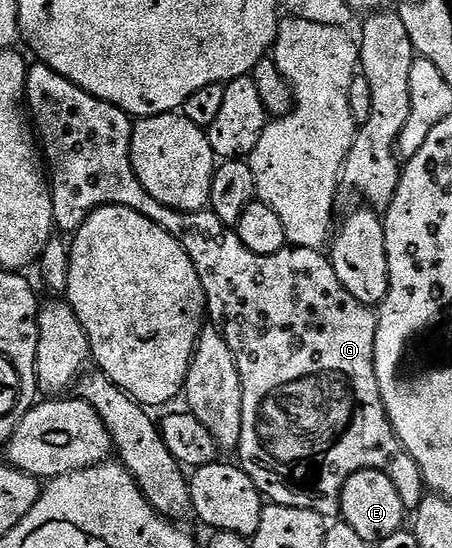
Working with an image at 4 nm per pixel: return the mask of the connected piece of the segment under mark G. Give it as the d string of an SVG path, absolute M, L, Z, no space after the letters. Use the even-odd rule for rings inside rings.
M35 61L28 66L25 103L29 108L30 118L31 115L35 118L35 127L39 130L37 139L41 144L42 154L45 156L46 170L49 172L53 217L55 218L55 226L60 232L74 233L78 231L79 226L99 207L128 207L145 217L149 217L149 221L160 223L180 243L185 249L185 253L189 253L189 257L201 277L201 285L207 298L207 310L210 318L219 319L215 321L221 328L229 349L233 349L235 354L237 369L243 382L243 413L241 417L241 441L237 448L240 459L238 459L238 462L241 464L243 471L249 473L249 477L253 477L253 481L262 495L271 503L280 503L283 507L309 509L313 513L323 516L324 520L331 521L340 514L341 493L347 478L358 471L373 469L385 473L385 477L389 477L389 481L393 481L393 485L397 485L397 493L401 493L401 501L408 509L419 507L425 494L423 474L417 465L417 461L413 461L411 454L403 448L401 441L395 435L395 430L389 421L387 410L383 404L381 389L377 383L377 373L375 372L376 312L365 306L361 301L357 301L357 297L353 297L353 293L349 293L341 285L341 281L337 281L337 273L333 269L330 258L322 250L314 251L313 249L290 245L284 247L281 253L273 253L272 255L249 253L249 249L245 249L245 245L241 245L241 237L232 228L226 227L215 216L214 211L204 209L184 213L161 205L161 201L157 201L144 189L133 169L133 161L131 160L132 116L126 115L117 105L113 105L109 101L101 101L90 95L89 92L81 90L77 85L73 85L73 81L61 77L53 69L46 67L44 63Z

